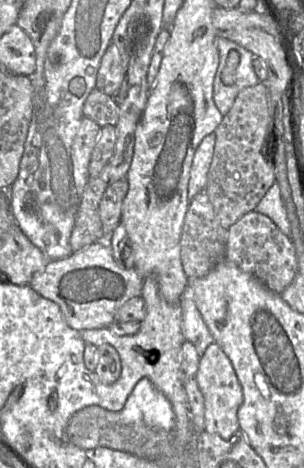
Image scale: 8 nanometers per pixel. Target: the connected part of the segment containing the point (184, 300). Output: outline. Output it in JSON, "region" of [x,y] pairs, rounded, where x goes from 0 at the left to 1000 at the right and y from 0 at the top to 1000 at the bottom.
{"region":[[[618,609],[595,630],[592,656],[599,662],[599,709],[605,724],[641,739],[661,765],[678,746],[704,733],[704,724],[645,654],[638,622]]]}

